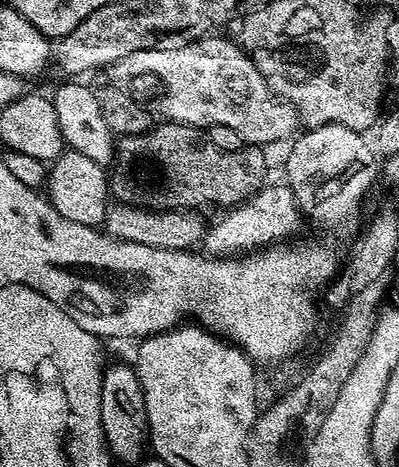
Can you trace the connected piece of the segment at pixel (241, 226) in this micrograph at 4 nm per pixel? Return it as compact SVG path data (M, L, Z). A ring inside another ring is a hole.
M265 185L257 195L253 195L239 207L231 208L225 219L207 228L203 250L217 257L232 257L237 253L252 253L269 245L279 244L287 235L292 235L300 227L302 212L296 203L291 186L272 187Z

